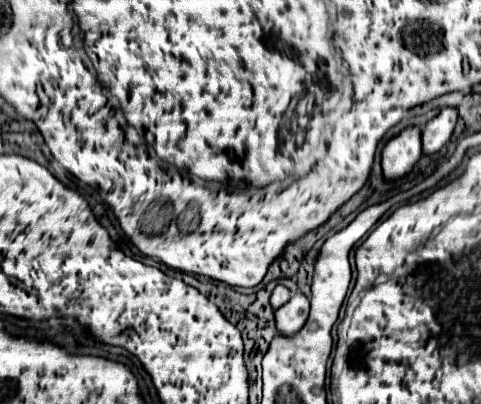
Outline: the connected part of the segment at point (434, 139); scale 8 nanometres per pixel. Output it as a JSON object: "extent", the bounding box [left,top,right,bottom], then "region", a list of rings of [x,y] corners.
{"extent":[421,108,457,156],"region":[[[443,108],[439,112],[439,116],[435,116],[421,134],[421,146],[423,146],[423,154],[431,156],[437,154],[451,138],[453,128],[457,122],[457,110],[455,108]]]}

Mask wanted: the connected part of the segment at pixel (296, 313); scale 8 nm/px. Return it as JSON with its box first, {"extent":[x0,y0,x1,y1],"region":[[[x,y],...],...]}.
{"extent":[275,292,309,336],"region":[[[297,292],[291,300],[275,312],[275,326],[281,336],[295,336],[307,322],[309,300]]]}

